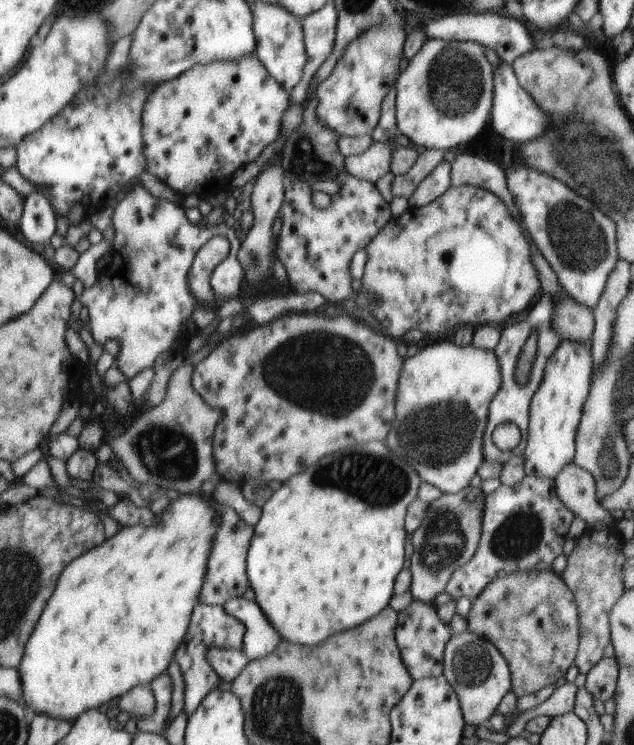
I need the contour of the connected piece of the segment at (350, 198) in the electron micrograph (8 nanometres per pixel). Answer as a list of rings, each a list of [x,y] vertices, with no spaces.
[[[345,168],[339,172],[337,183],[340,190],[334,199],[325,208],[314,206],[311,186],[302,180],[286,181],[284,187],[284,202],[278,210],[282,226],[278,236],[277,258],[286,268],[287,280],[291,284],[292,292],[318,292],[327,301],[327,304],[337,304],[340,307],[342,300],[352,298],[356,301],[358,291],[352,289],[352,276],[349,266],[354,254],[366,248],[374,240],[381,229],[392,218],[390,205],[387,199],[380,194],[378,187],[372,181],[352,176]]]

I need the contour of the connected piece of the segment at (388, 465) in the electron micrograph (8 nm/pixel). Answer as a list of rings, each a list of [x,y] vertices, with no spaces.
[[[368,441],[322,456],[316,464],[288,477],[280,488],[272,493],[272,498],[259,509],[259,521],[255,523],[251,545],[247,552],[247,575],[251,588],[256,594],[256,602],[283,639],[291,643],[298,642],[304,646],[314,646],[332,634],[361,625],[384,610],[384,607],[389,606],[390,599],[394,595],[393,586],[396,577],[404,568],[402,564],[404,564],[404,554],[406,554],[404,544],[406,544],[407,533],[404,530],[404,519],[408,507],[417,499],[420,482],[421,476],[415,468],[400,458],[389,447],[388,442]]]

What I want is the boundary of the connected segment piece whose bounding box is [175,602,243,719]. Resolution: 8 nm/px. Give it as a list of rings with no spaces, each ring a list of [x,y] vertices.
[[[198,602],[194,607],[192,618],[189,624],[186,638],[179,646],[176,653],[176,662],[180,666],[180,672],[184,678],[184,707],[183,711],[189,719],[191,714],[196,712],[202,699],[212,690],[218,687],[221,678],[208,662],[207,652],[215,647],[216,649],[240,649],[243,645],[241,638],[242,624],[236,617],[230,616],[224,607],[209,605]]]

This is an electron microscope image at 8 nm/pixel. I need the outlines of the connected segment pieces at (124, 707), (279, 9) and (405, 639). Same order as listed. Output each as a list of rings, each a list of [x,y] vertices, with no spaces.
[[[150,684],[131,688],[120,697],[118,704],[122,711],[122,717],[130,717],[135,721],[147,719],[155,713],[155,696]]]
[[[256,1],[250,8],[254,16],[251,30],[256,39],[256,58],[267,68],[268,74],[291,93],[300,82],[307,61],[302,19],[276,3]]]
[[[414,599],[408,608],[397,612],[395,639],[402,657],[402,662],[412,680],[419,681],[426,677],[439,677],[443,674],[443,652],[448,641],[453,637],[451,627],[437,613],[437,609],[425,602]]]

